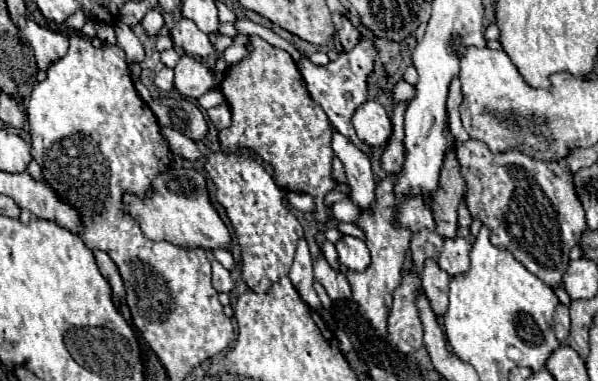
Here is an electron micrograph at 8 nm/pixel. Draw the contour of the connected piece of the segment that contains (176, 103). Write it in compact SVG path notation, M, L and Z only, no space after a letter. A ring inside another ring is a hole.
M163 98L151 100L149 108L157 116L159 122L165 122L173 130L179 130L187 138L199 142L207 136L207 120L203 118L197 104L181 98Z

